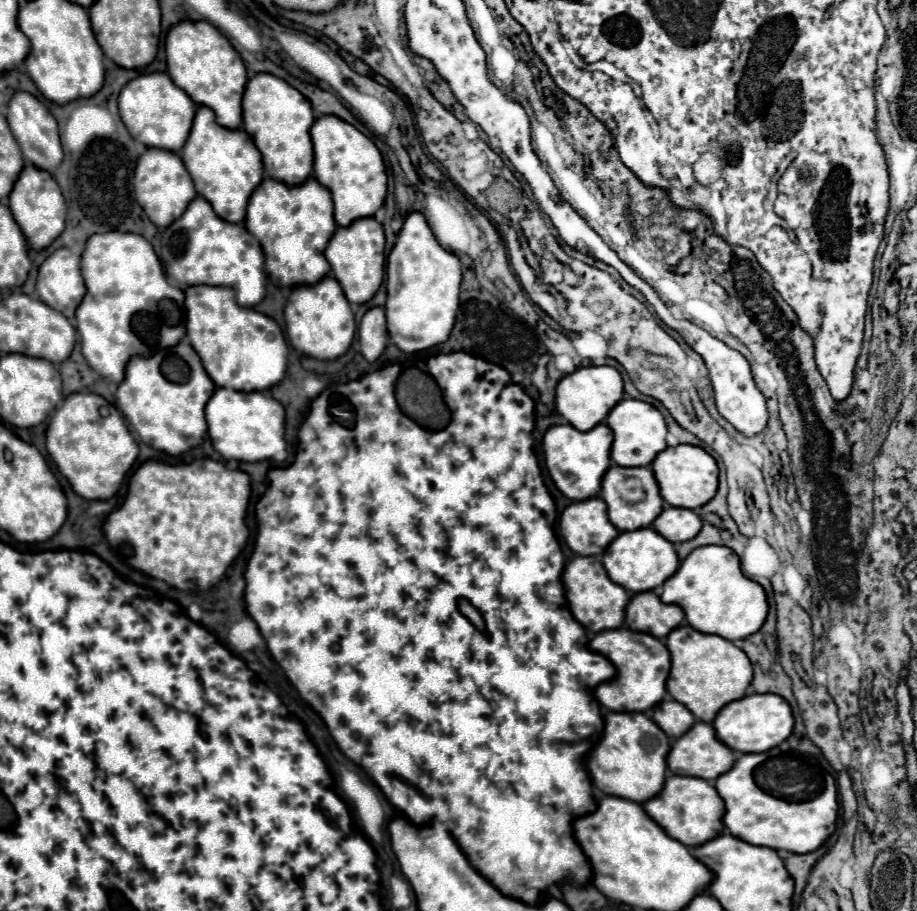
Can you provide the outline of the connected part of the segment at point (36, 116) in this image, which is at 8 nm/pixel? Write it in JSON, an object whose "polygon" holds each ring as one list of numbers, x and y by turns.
{"polygon":[[16,91,14,97,8,103,8,125,12,129,14,139,20,143,22,155,28,163,32,163,38,169,46,169,52,171,60,165,64,153,60,147,60,137,58,137,58,123,52,117,52,113,32,95,26,91]]}

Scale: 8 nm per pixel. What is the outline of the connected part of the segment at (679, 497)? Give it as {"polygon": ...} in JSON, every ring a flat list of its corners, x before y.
{"polygon":[[694,445,668,447,656,455,656,459,650,463,650,469,656,475,662,499,672,507,684,507,684,509,702,507,714,497,718,489,716,461,702,447]]}

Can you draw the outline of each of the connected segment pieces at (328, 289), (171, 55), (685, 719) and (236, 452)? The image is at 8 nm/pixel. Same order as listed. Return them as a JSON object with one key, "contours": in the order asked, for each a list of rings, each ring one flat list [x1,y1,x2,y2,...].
{"contours":[[[326,275,320,283,312,287,308,285,294,287,288,297,284,317,286,317,286,333,288,333,292,347,316,359,326,359,326,361,338,359,340,355,348,351,354,339,356,323,350,311,350,303,342,293,340,283,336,283,332,275]],[[182,21,166,35,166,61,172,81,190,95,196,105,212,107,216,121,238,129,242,123,242,93,246,85,246,67,230,41,206,21]],[[664,699,662,703,658,703,652,709,650,717,670,739,684,735,696,721,694,715,682,703,674,701,674,699]],[[218,387,212,399,206,405,206,421,208,435,212,439,212,447,224,459,236,461,284,461,286,459,286,441,284,441,284,407,262,391,242,393,226,387]]]}

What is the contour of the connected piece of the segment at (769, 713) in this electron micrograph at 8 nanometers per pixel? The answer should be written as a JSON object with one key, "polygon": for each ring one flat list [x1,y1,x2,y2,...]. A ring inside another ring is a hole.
{"polygon":[[746,695,742,699,736,699,728,705,724,705,716,719,712,721,712,727,716,731,716,737,728,745,732,751,738,753,760,753,760,751,768,751,772,747,778,747,790,733,794,727,794,717,792,717,792,709,790,705,780,697,780,695]]}

